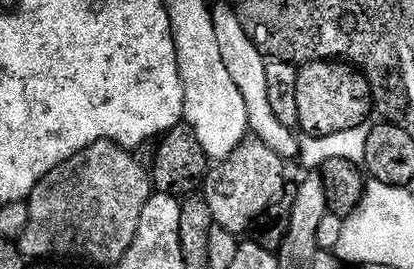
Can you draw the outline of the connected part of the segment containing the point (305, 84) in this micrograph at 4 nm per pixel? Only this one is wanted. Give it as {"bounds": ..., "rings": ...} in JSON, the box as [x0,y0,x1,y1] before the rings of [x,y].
{"bounds":[298,59,374,137],"rings":[[[339,59],[313,60],[298,71],[299,127],[309,136],[326,137],[363,124],[372,115],[374,97],[367,75],[359,67]]]}

